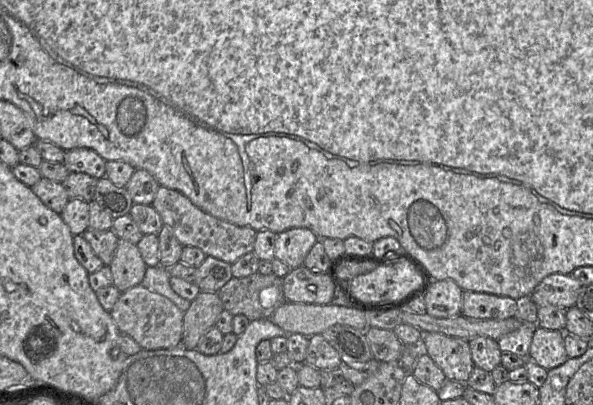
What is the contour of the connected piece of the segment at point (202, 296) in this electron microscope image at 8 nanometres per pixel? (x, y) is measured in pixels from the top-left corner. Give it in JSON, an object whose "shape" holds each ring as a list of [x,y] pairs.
{"shape":[[[200,291],[184,312],[181,344],[185,348],[195,349],[201,337],[216,325],[223,310],[217,293]]]}

